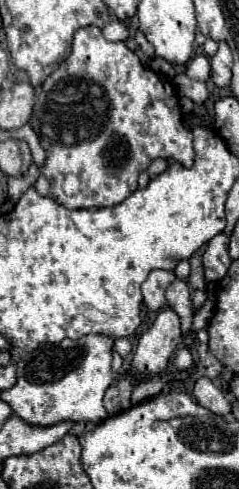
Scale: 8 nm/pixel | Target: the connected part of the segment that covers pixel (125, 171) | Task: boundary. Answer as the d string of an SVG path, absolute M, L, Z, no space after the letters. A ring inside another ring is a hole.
M95 25L83 27L75 33L71 55L41 85L35 99L31 127L39 135L41 147L47 151L47 161L35 189L67 209L113 207L121 203L137 189L139 173L157 157L175 159L187 169L193 167L193 135L181 123L179 99L173 85L167 79L161 79L155 71L143 67L139 57L127 49L123 41L107 41ZM71 173L81 181L81 189L75 195L63 191L63 181Z

